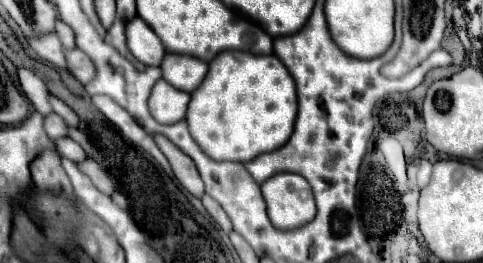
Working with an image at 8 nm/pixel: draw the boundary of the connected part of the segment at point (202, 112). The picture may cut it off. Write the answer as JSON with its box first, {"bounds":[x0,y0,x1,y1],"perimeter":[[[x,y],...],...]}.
{"bounds":[186,52,298,162],"perimeter":[[[220,52],[210,62],[208,76],[188,104],[186,122],[192,138],[214,160],[248,162],[264,152],[284,146],[294,130],[298,114],[296,84],[278,56]]]}

